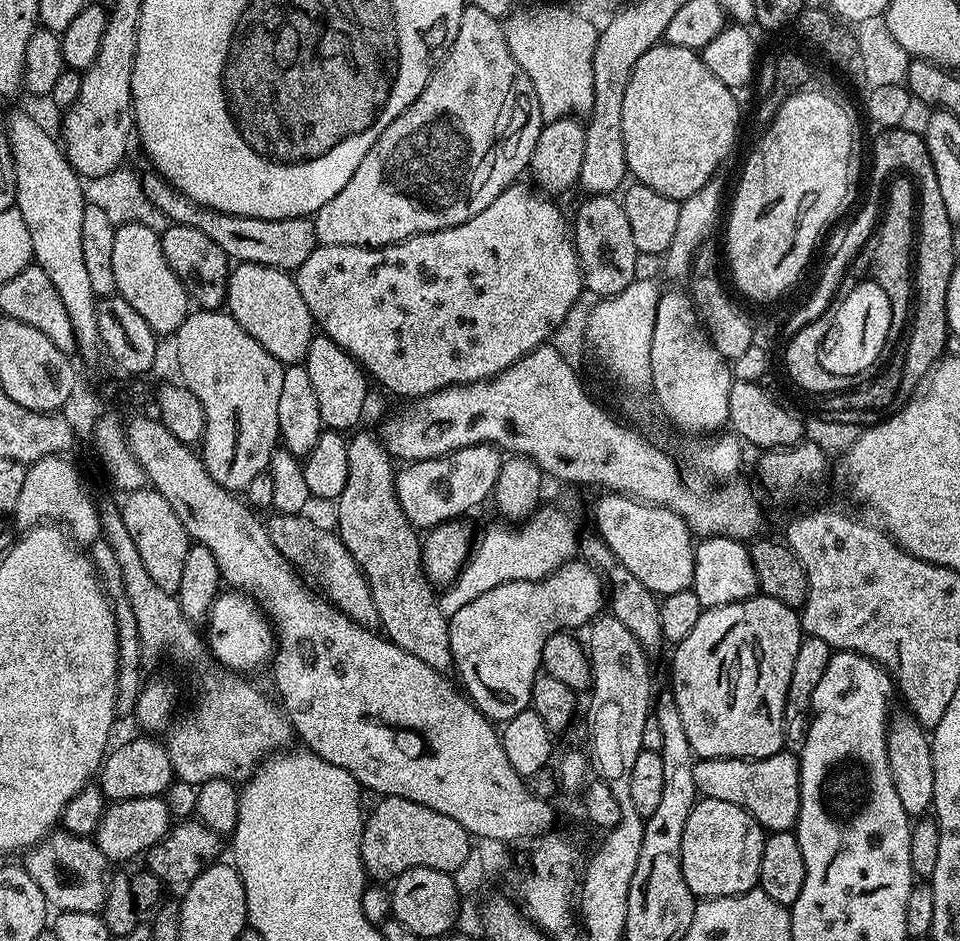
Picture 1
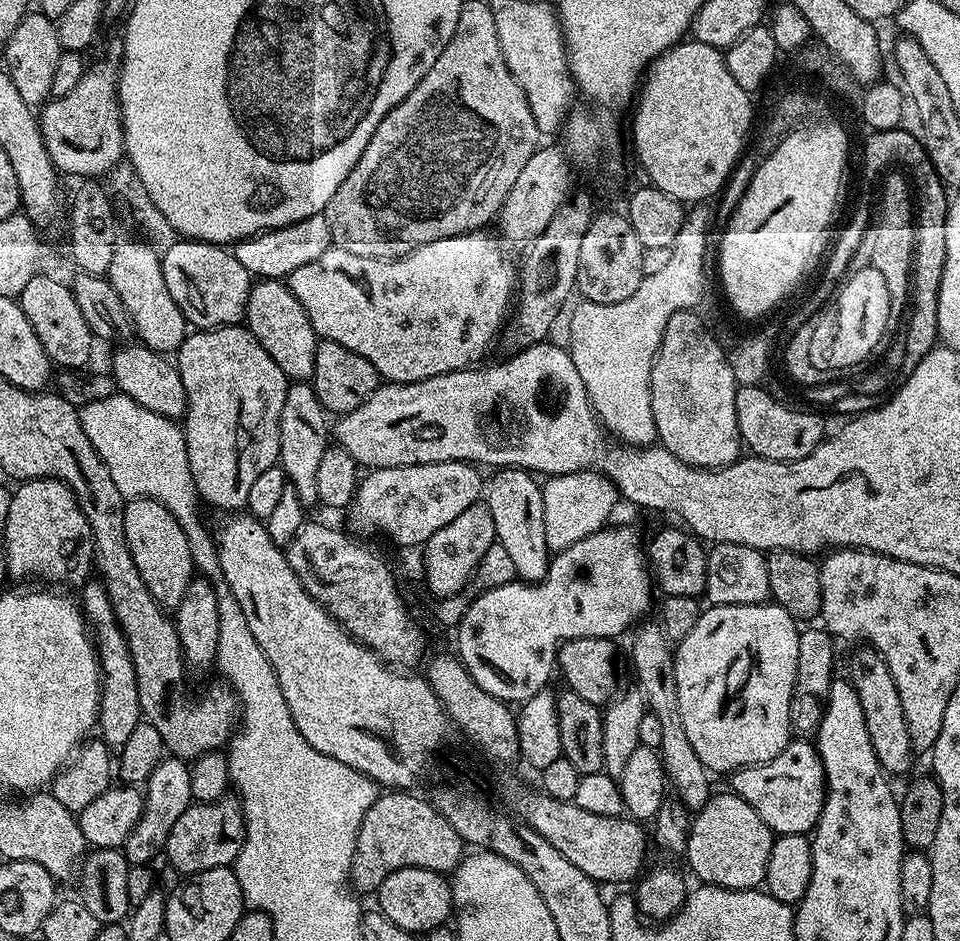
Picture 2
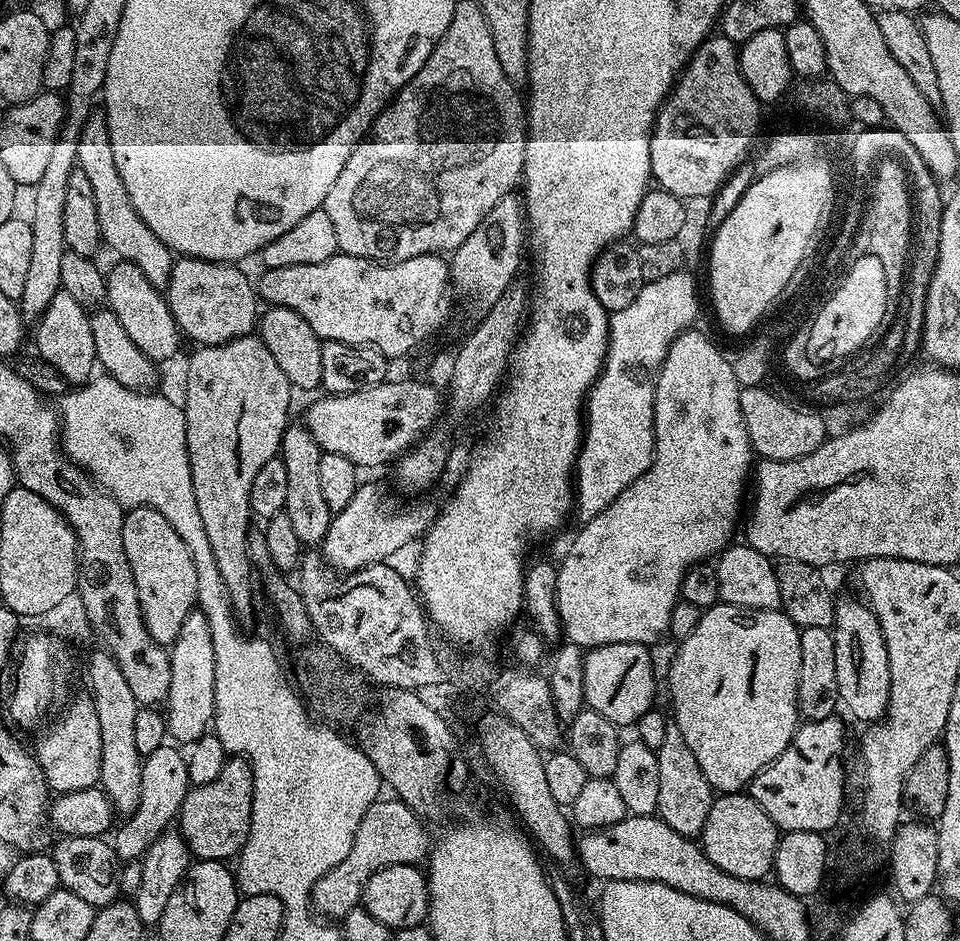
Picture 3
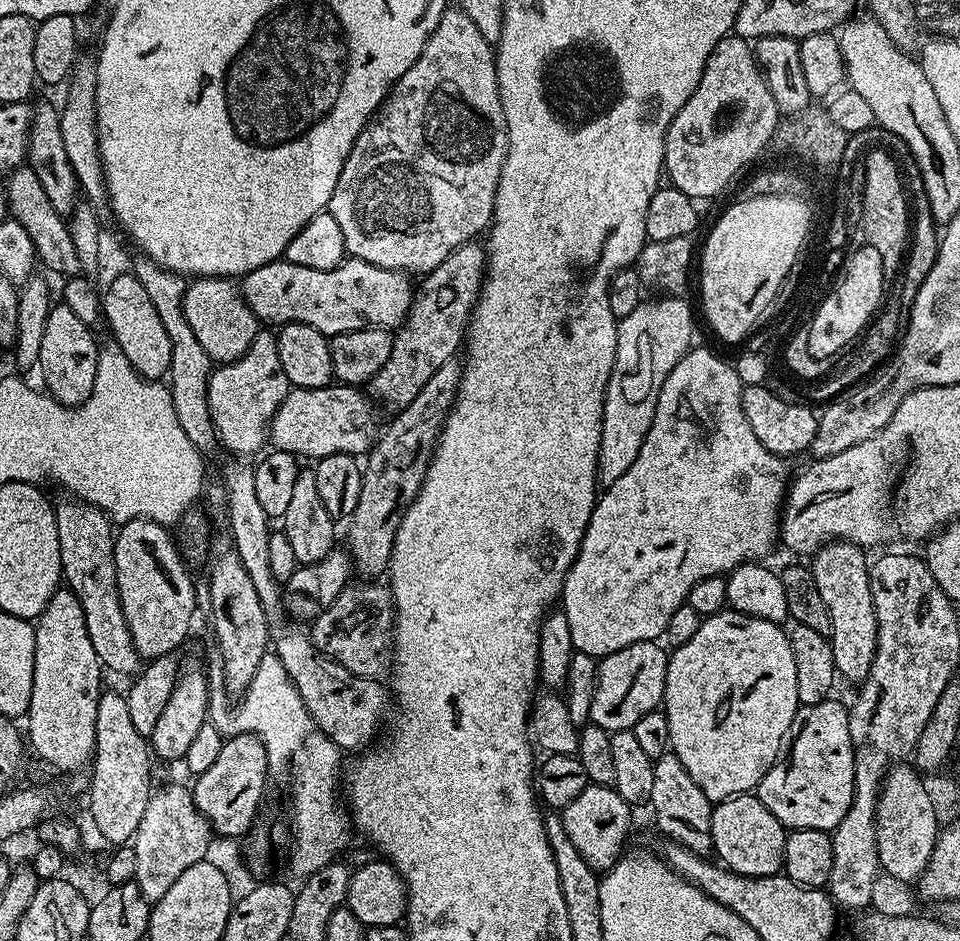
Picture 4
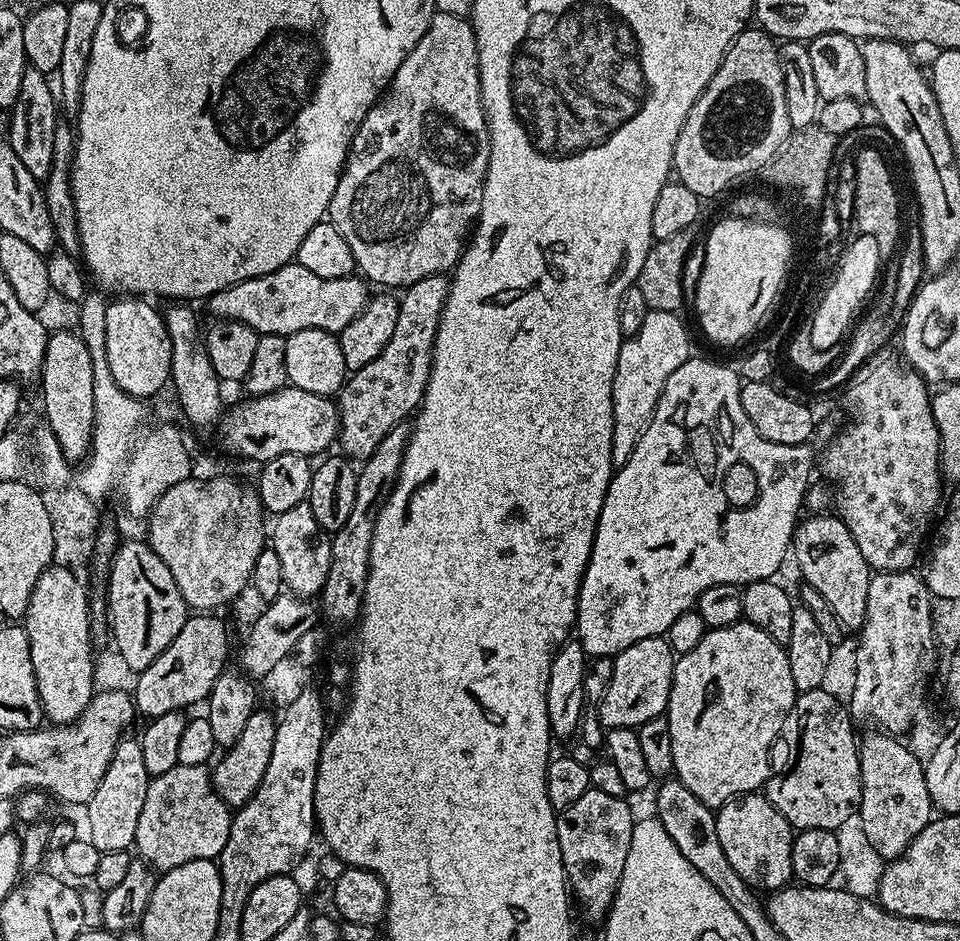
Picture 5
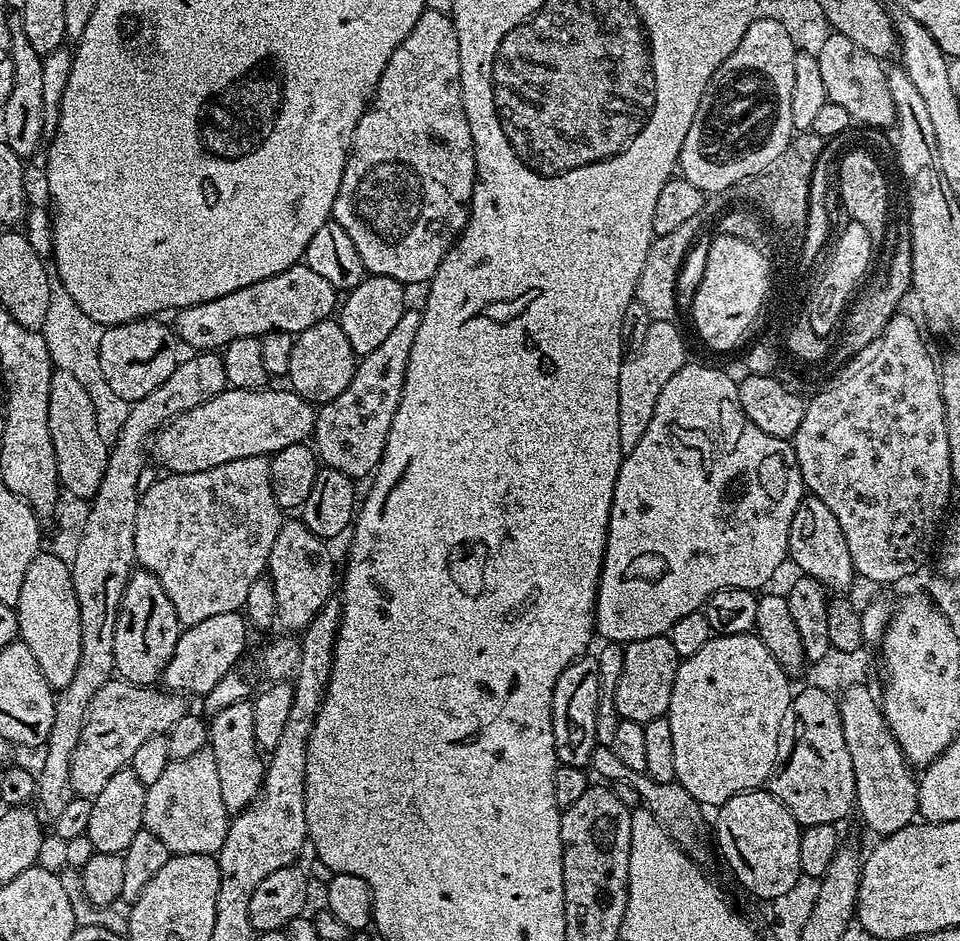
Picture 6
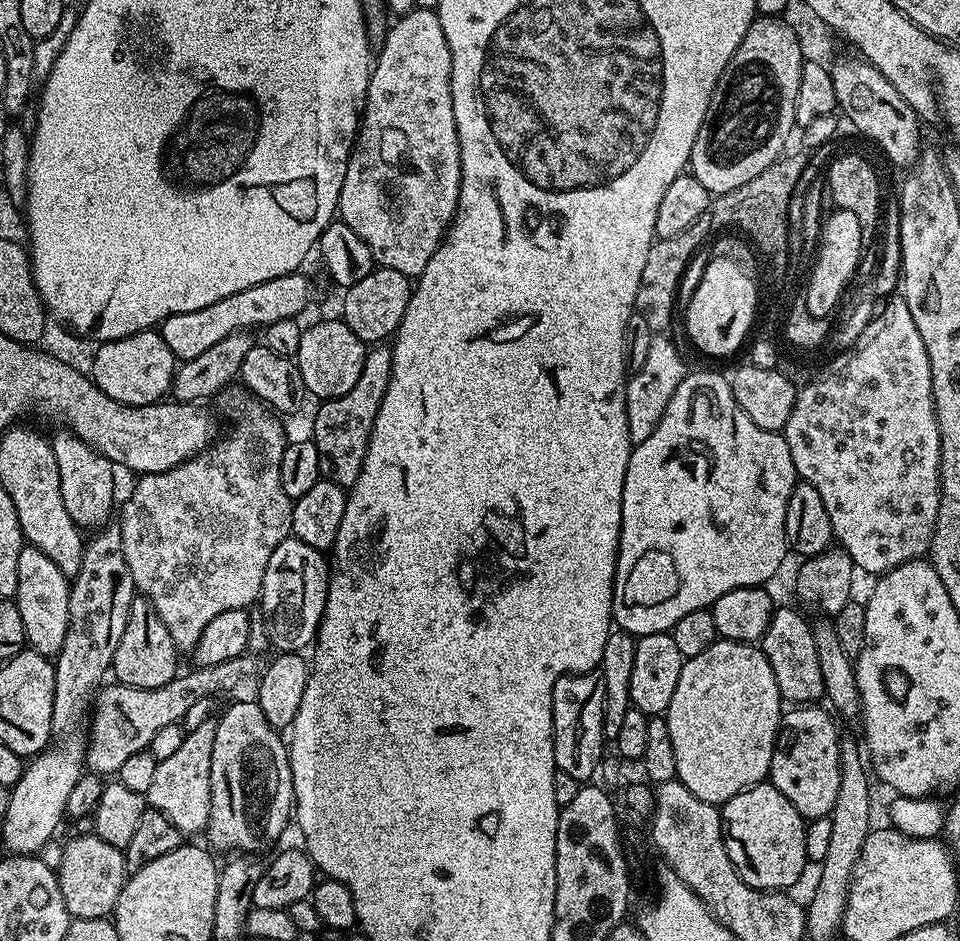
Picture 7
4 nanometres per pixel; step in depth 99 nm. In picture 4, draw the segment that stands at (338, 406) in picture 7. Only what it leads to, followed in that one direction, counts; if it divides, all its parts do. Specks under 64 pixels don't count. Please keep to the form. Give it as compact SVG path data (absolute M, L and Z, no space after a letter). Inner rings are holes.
M469 242L458 246L446 262L434 266L434 270L423 277L415 289L412 305L403 324L395 329L390 358L386 366L368 381L366 392L373 401L385 404L391 410L410 406L418 398L418 390L430 382L430 377L447 360L461 351L462 341L468 331L468 319L480 296L486 271L486 248L483 243Z

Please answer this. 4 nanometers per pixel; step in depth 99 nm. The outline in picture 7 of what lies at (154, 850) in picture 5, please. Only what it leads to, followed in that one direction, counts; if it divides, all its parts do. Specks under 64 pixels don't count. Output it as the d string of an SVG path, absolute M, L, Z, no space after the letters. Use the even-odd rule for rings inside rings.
M211 723L198 726L193 732L185 732L182 746L178 746L176 753L157 763L154 770L154 782L146 794L147 803L168 818L182 834L203 833L208 826L210 818L210 754L214 754L215 733L215 727Z

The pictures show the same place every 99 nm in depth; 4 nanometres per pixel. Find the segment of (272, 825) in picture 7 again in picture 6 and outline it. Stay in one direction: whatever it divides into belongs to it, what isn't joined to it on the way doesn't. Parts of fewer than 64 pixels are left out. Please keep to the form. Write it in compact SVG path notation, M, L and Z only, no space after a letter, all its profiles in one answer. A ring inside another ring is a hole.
M248 700L234 702L234 706L226 706L226 710L211 717L208 743L214 754L214 762L218 762L218 783L222 786L222 802L228 813L241 812L260 792L266 767L262 749L254 738L254 710L251 703Z

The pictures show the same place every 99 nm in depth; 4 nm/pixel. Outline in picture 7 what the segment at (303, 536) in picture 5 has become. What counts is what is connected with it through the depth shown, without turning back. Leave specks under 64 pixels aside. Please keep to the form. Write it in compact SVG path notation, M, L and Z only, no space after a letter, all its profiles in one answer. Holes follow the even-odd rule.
M289 535L287 540L278 542L278 546L274 546L274 554L270 554L270 562L266 562L266 574L262 578L258 612L264 617L269 645L273 649L276 648L277 653L300 654L305 651L304 647L307 649L315 641L316 631L320 629L320 619L326 606L329 571L330 564L325 553L314 546L306 546L306 542L302 542L296 536Z

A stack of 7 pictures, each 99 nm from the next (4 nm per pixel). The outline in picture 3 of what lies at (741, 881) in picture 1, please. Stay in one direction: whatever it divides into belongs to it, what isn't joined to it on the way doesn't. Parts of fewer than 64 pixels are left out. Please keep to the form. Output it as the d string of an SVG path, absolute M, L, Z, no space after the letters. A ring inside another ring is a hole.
M730 792L713 799L706 826L698 840L706 858L710 858L718 870L726 870L726 874L734 874L734 878L763 881L767 877L764 875L772 872L776 844L780 838L776 823L766 814L766 810L762 810L762 806L758 806L758 802L752 800L751 795Z

